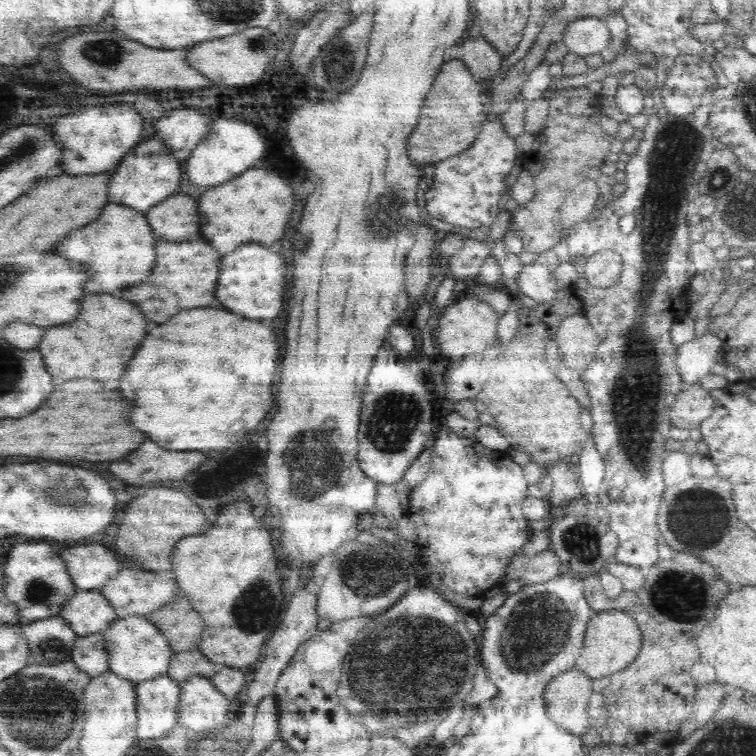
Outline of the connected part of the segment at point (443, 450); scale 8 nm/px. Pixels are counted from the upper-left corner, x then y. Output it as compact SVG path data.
M448 428L438 432L434 454L429 473L411 490L406 509L415 527L416 547L440 574L444 588L470 597L487 596L501 586L504 569L532 532L530 521L522 511L522 502L529 496L526 492L529 483L523 467L516 465L505 451L487 449L477 440L456 436Z

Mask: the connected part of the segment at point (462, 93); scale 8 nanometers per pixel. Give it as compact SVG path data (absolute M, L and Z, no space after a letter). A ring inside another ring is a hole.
M451 59L443 63L436 80L432 84L430 94L424 100L424 108L414 128L412 136L408 136L408 156L416 164L436 164L446 158L454 158L456 154L464 152L476 140L485 120L484 104L486 103L486 86L474 78L472 71L464 64L462 59Z

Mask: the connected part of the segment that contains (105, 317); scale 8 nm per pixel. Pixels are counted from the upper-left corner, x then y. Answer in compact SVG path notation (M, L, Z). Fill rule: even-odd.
M86 294L82 300L80 314L74 322L64 326L50 326L44 332L38 352L44 358L50 376L60 376L60 380L90 378L90 380L120 380L124 366L134 356L136 346L146 336L148 322L142 312L126 300L114 298L110 294Z

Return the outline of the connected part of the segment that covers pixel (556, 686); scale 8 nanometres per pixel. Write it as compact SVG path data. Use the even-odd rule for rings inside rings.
M575 667L556 676L556 679L546 686L543 694L544 703L546 703L546 713L548 713L550 720L568 733L591 738L595 725L589 717L588 704L593 693L593 682L594 680Z

